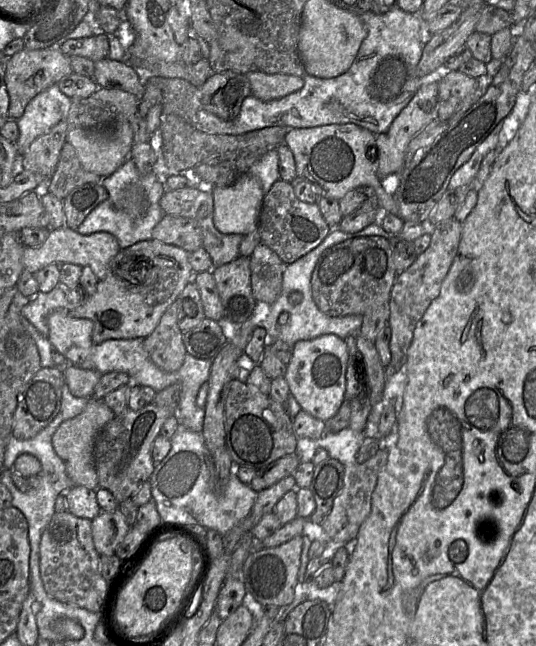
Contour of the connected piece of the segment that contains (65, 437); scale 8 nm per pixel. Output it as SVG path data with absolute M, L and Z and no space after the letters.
M90 398L82 413L64 421L53 434L52 446L64 462L67 475L74 486L83 486L90 490L99 488L93 458L94 441L101 429L114 417L114 412L102 398Z

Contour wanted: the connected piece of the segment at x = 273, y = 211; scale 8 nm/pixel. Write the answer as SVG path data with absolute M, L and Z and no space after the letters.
M277 180L264 194L258 222L261 243L274 251L285 264L291 264L317 247L331 232L317 203L299 200L294 186Z

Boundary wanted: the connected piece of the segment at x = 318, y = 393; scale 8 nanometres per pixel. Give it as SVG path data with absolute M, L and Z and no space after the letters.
M323 335L298 341L292 347L292 357L286 367L284 378L301 410L323 422L331 419L345 400L347 346L344 339Z

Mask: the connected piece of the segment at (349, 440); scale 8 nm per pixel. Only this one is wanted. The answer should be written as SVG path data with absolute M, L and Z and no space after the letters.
M347 427L337 433L325 433L318 439L318 445L328 451L329 457L349 465L356 463L356 454L364 438L363 432Z

